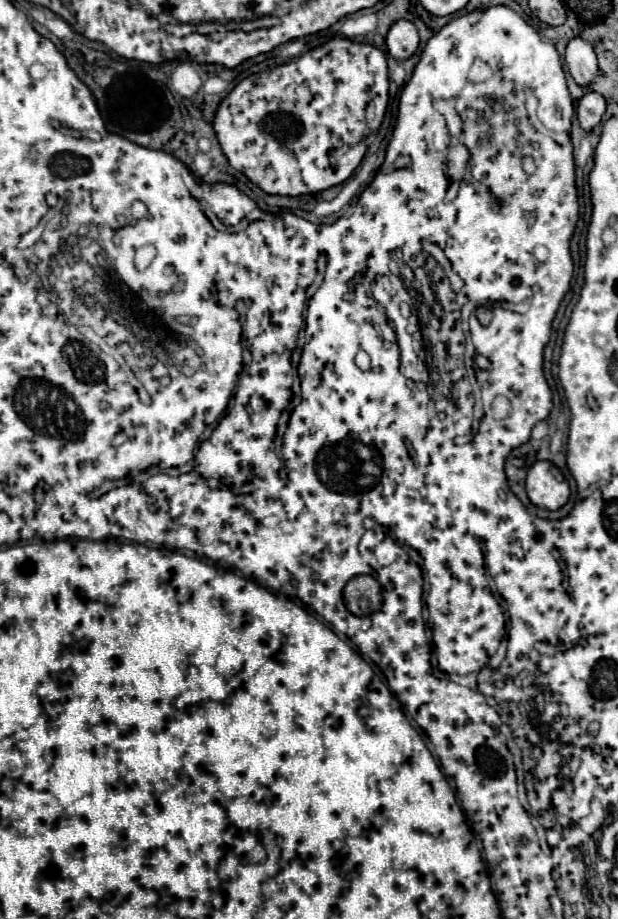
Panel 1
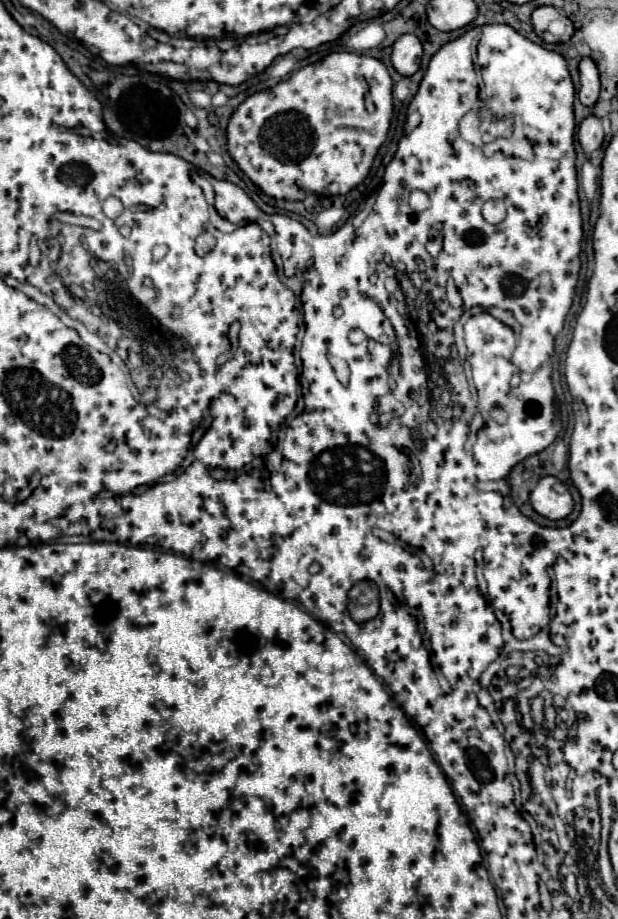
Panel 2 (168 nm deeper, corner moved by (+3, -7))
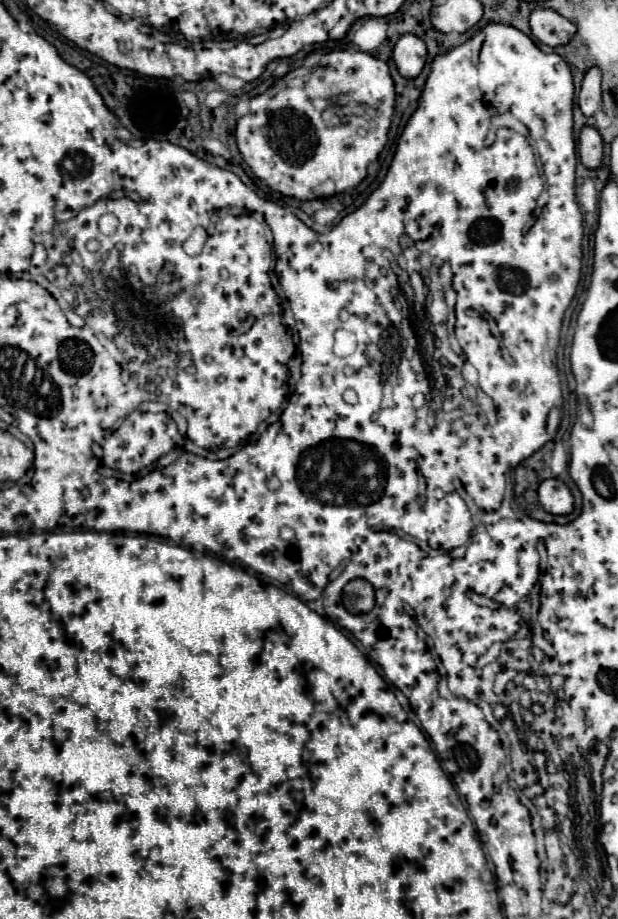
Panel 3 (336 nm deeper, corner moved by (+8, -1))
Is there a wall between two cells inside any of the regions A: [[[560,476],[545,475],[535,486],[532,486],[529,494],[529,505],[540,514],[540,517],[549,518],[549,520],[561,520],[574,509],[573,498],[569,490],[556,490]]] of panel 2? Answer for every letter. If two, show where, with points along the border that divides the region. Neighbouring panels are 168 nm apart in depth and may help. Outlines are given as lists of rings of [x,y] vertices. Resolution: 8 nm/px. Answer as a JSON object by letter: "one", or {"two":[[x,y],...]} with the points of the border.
{"A":"one"}

